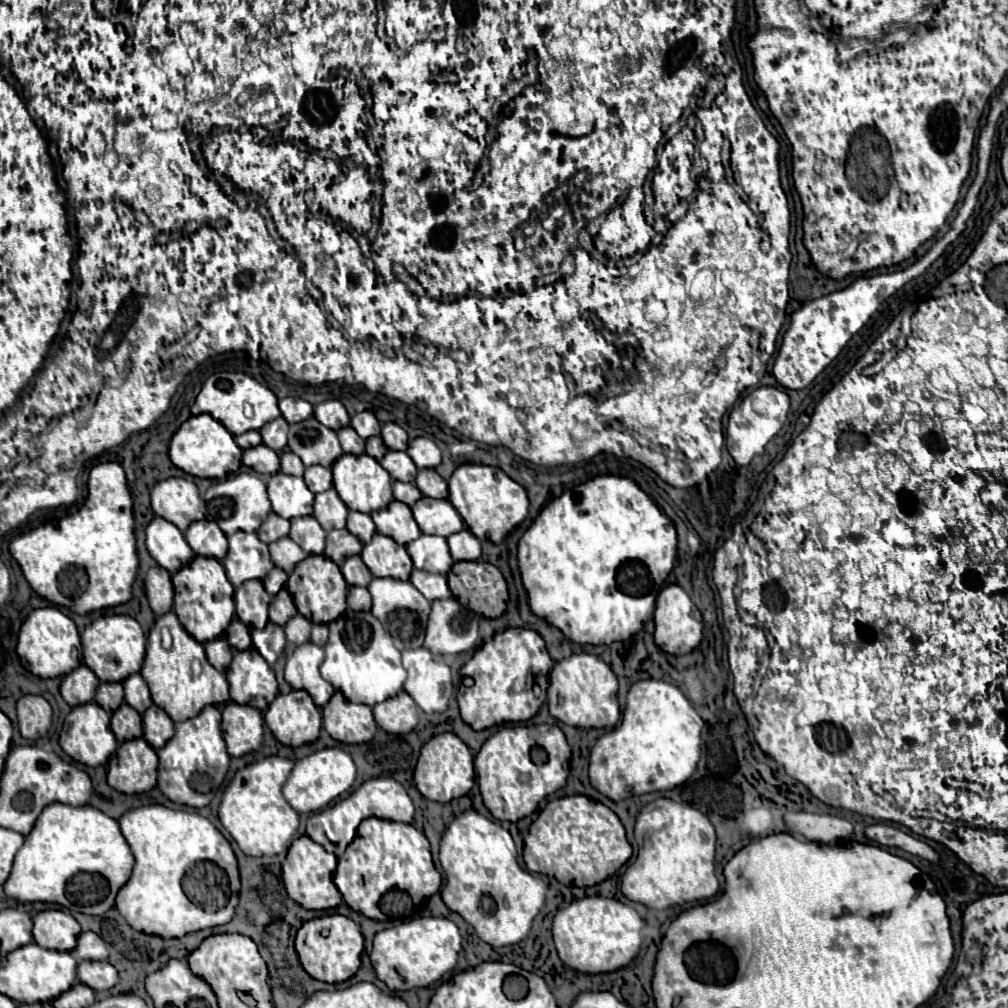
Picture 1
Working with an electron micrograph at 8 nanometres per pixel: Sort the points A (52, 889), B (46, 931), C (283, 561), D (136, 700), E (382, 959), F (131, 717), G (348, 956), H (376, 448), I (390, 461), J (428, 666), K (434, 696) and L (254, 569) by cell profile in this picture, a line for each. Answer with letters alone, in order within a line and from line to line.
A
B
C
D
E
F
G
H
I
J K
L

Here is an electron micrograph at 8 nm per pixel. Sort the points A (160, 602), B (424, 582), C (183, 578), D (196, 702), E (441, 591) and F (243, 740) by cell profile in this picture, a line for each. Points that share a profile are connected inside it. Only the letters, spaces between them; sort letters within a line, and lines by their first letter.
A
B E
C
D
F

